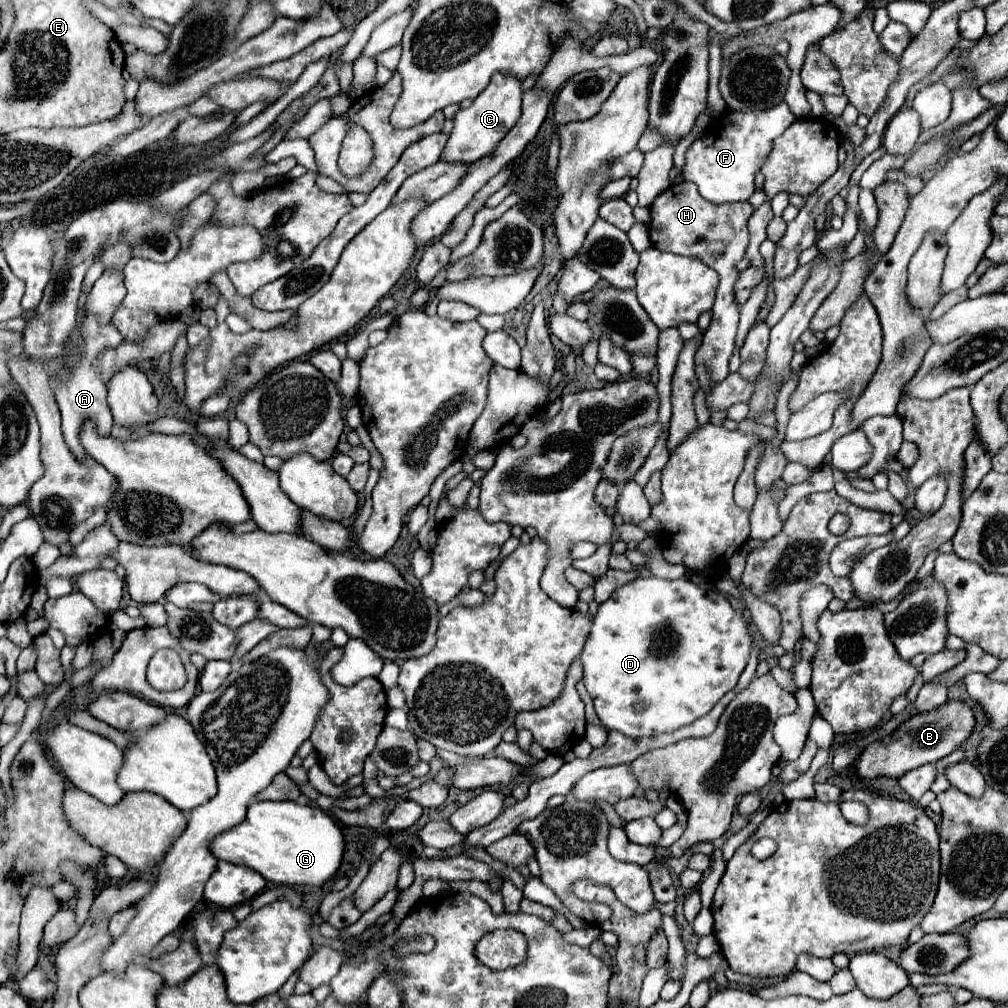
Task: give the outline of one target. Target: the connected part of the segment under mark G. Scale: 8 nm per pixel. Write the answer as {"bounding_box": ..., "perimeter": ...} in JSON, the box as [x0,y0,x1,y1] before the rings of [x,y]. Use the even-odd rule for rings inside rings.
{"bounding_box":[211,802,345,888],"perimeter":[[[253,802],[249,806],[247,818],[239,826],[227,830],[227,834],[217,836],[211,848],[219,860],[249,866],[271,884],[319,888],[337,874],[343,852],[345,852],[345,838],[335,818],[323,812],[319,806],[303,806],[297,802]]]}

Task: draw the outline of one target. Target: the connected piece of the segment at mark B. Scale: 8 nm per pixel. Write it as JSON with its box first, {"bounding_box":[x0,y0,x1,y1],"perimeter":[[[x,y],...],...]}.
{"bounding_box":[855,702,975,778],"perimeter":[[[947,702],[945,706],[933,710],[931,714],[913,716],[911,720],[903,722],[895,734],[869,744],[859,756],[855,770],[863,778],[877,778],[877,776],[899,778],[901,774],[917,766],[923,766],[927,762],[937,762],[939,758],[951,754],[955,748],[963,744],[965,738],[969,738],[973,726],[975,726],[973,710],[965,702]]]}

